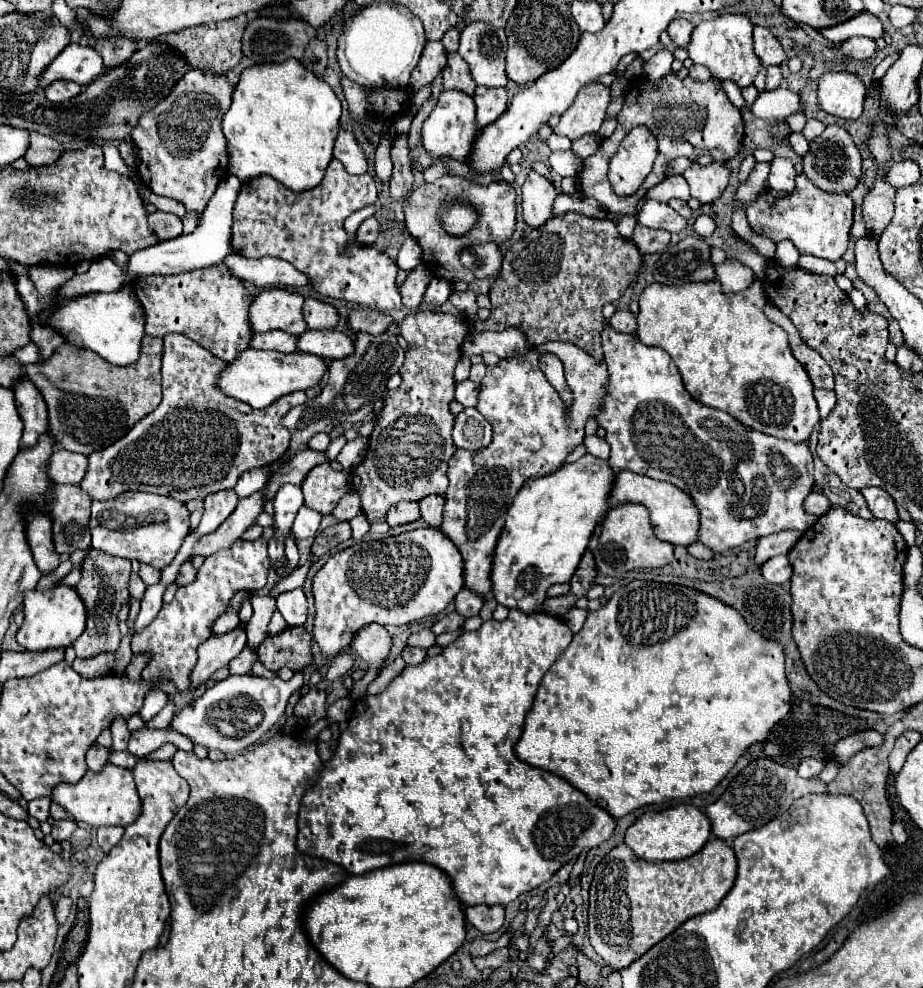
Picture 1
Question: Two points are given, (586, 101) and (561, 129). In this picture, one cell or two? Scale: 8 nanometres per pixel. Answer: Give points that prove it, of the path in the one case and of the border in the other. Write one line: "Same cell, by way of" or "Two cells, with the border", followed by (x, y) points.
Same cell, by way of (571, 116)

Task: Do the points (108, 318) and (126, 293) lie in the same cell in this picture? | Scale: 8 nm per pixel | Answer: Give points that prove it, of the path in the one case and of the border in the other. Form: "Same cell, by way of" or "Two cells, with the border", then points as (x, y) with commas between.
Same cell, by way of (116, 312)

